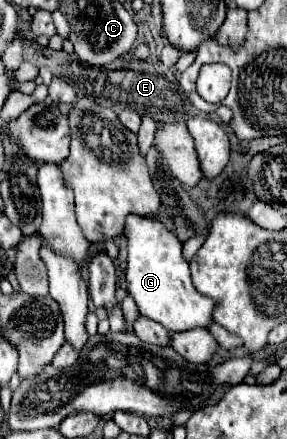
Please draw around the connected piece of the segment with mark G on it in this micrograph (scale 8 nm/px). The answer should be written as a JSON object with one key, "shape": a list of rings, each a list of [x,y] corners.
{"shape":[[[128,217],[124,237],[128,245],[128,293],[140,313],[152,321],[158,321],[172,333],[208,327],[212,323],[214,301],[194,289],[188,263],[182,257],[180,239],[168,231],[162,221],[148,217]]]}

